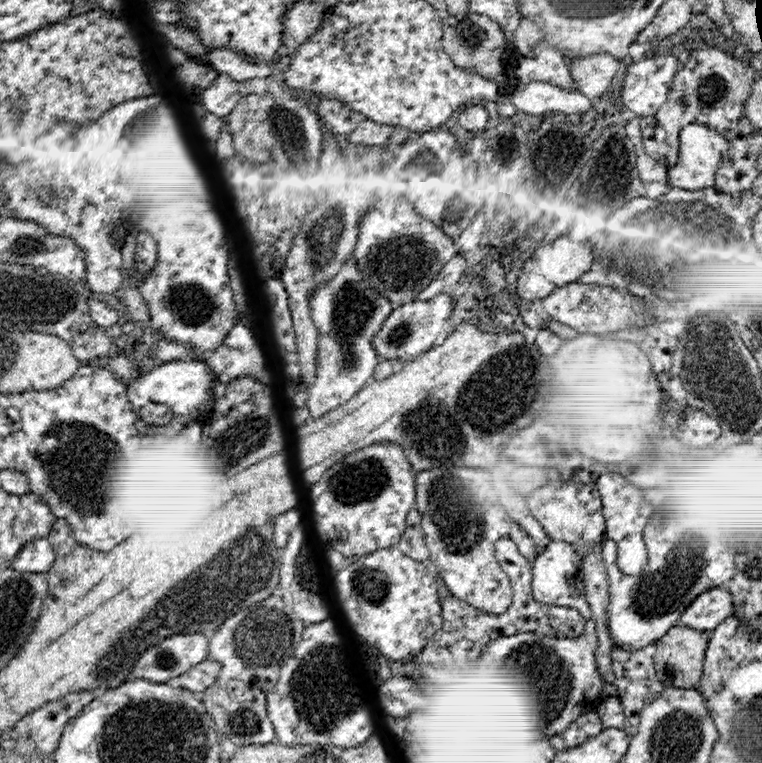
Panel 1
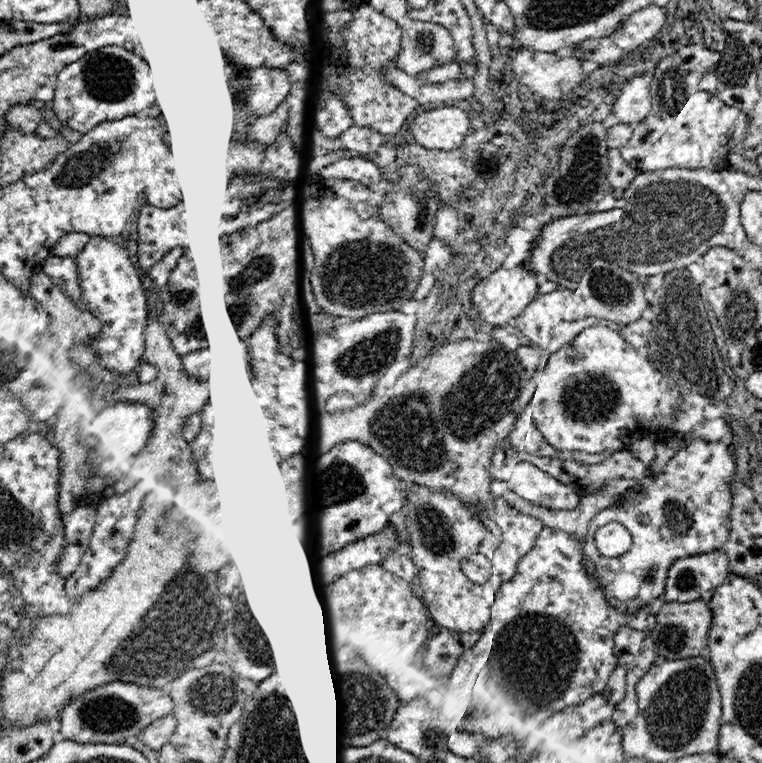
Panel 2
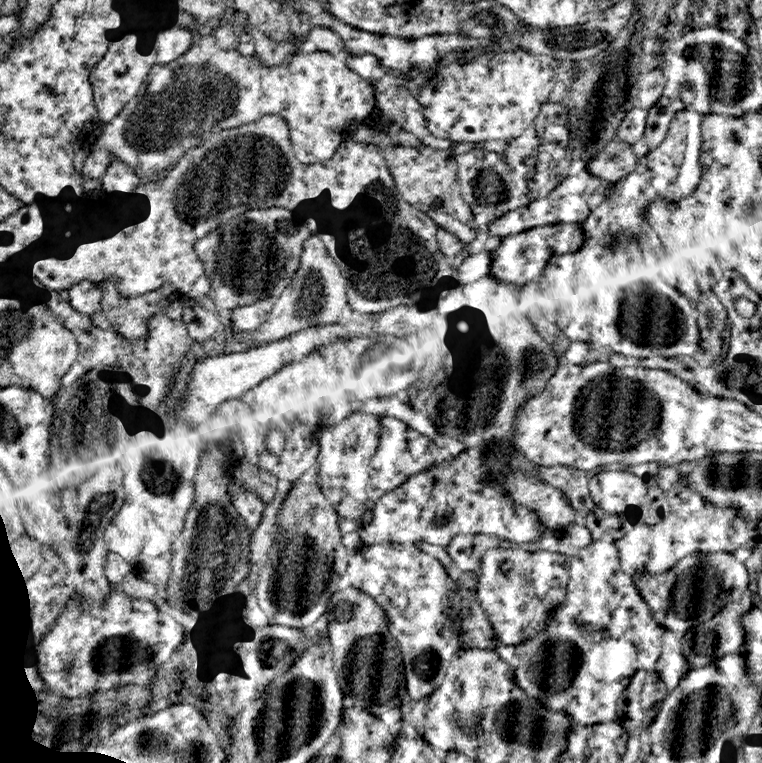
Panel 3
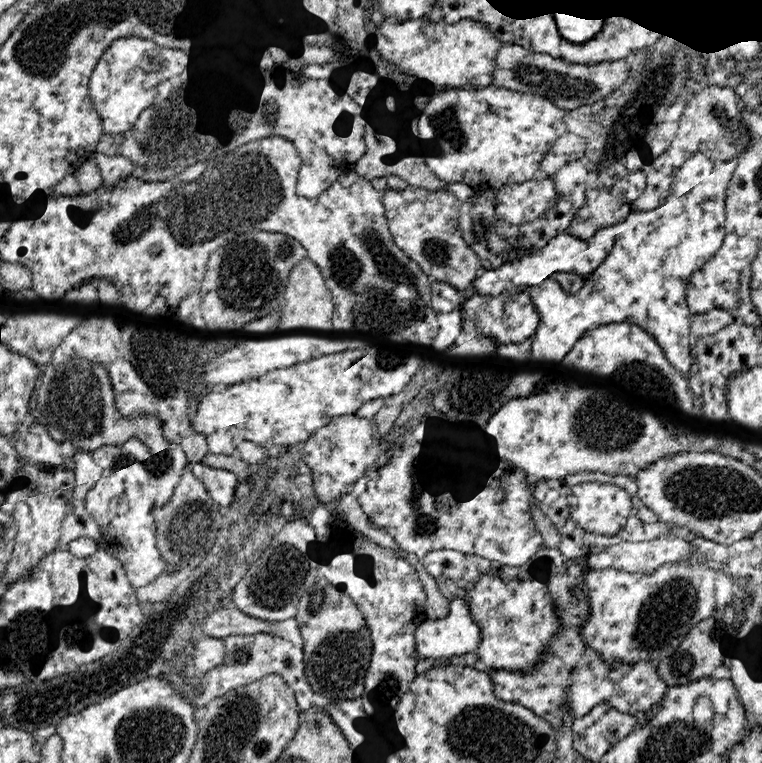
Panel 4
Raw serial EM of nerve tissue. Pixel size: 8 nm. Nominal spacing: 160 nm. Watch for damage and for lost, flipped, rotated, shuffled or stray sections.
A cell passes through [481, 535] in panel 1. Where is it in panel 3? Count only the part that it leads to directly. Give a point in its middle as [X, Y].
[518, 602]

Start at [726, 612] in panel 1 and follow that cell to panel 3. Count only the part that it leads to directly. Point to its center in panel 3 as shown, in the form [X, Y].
[699, 586]

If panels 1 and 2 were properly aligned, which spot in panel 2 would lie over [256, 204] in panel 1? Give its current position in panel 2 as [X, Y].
[264, 220]

